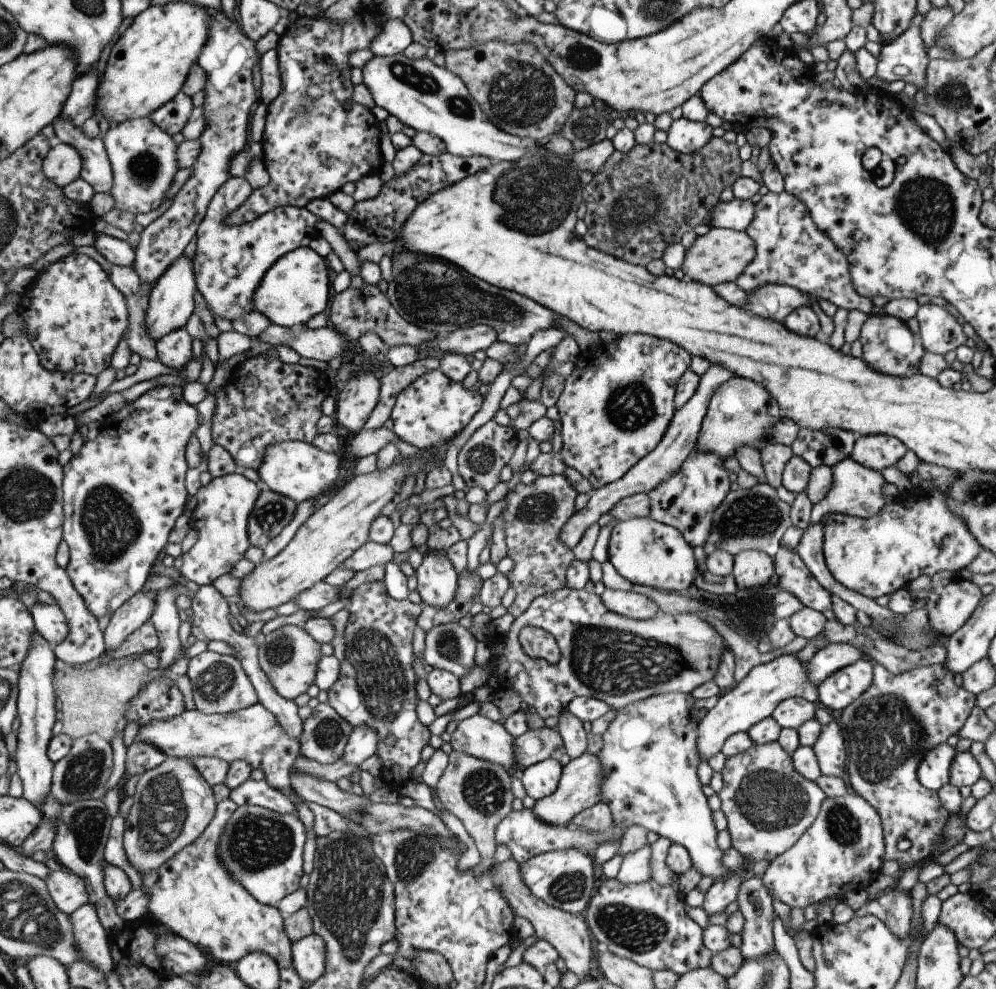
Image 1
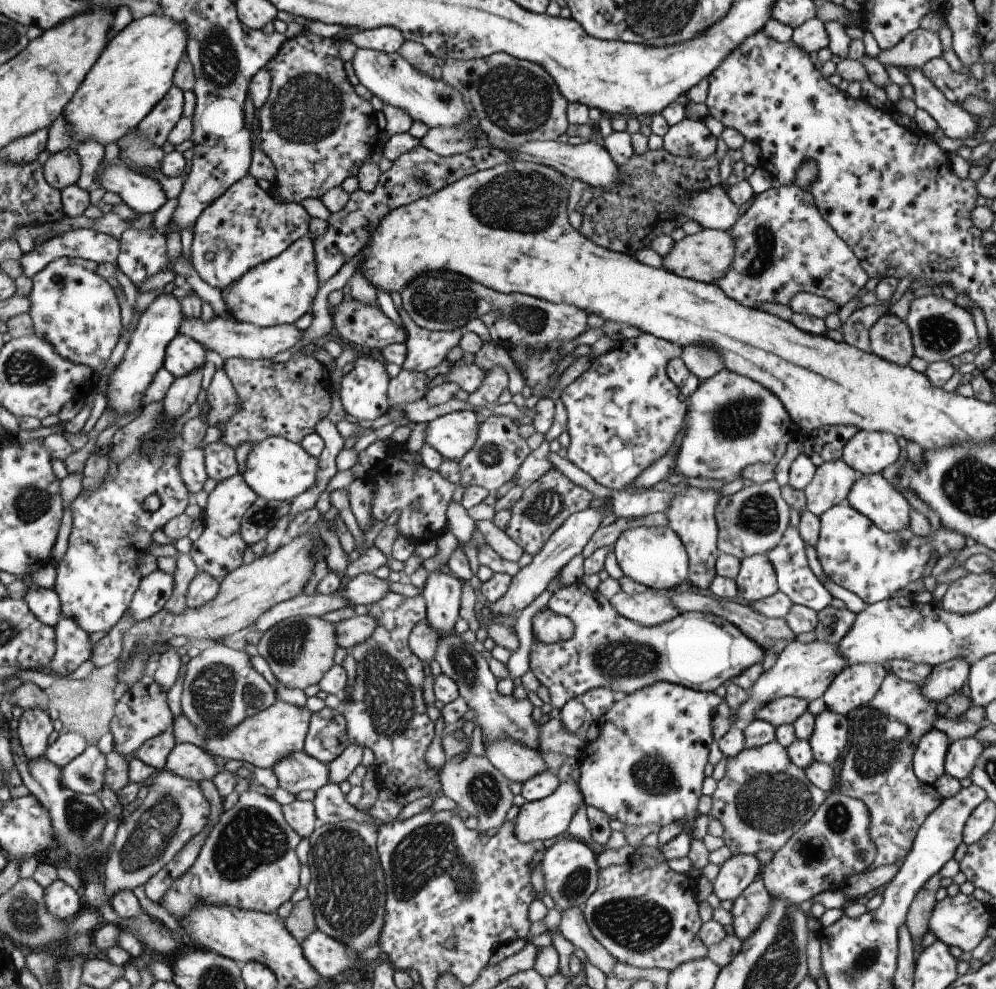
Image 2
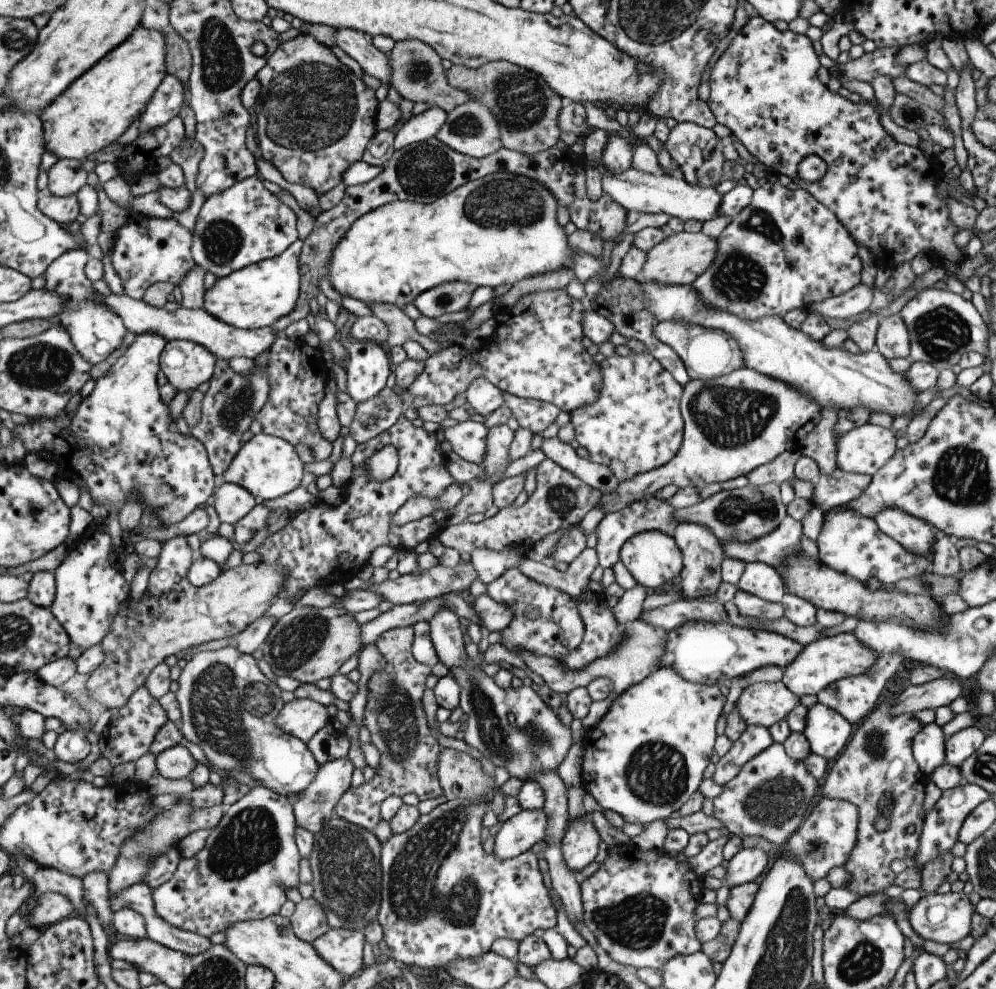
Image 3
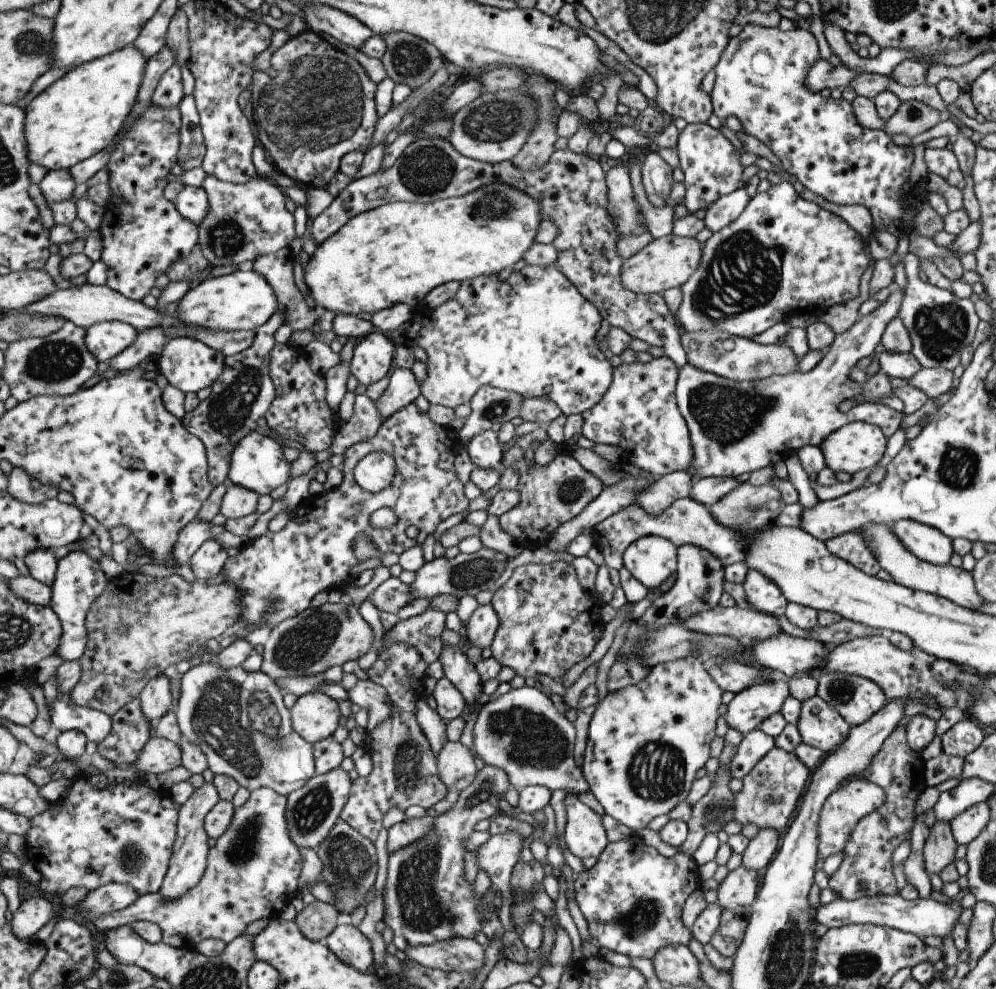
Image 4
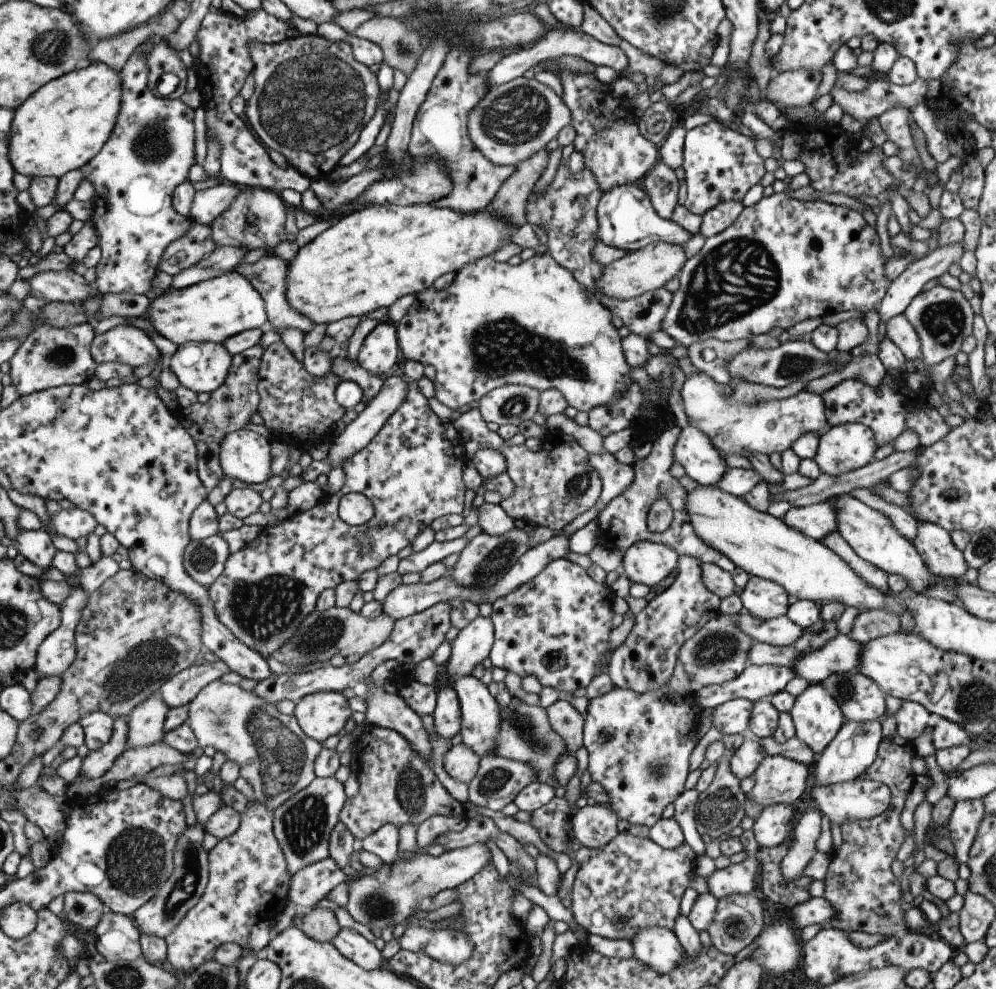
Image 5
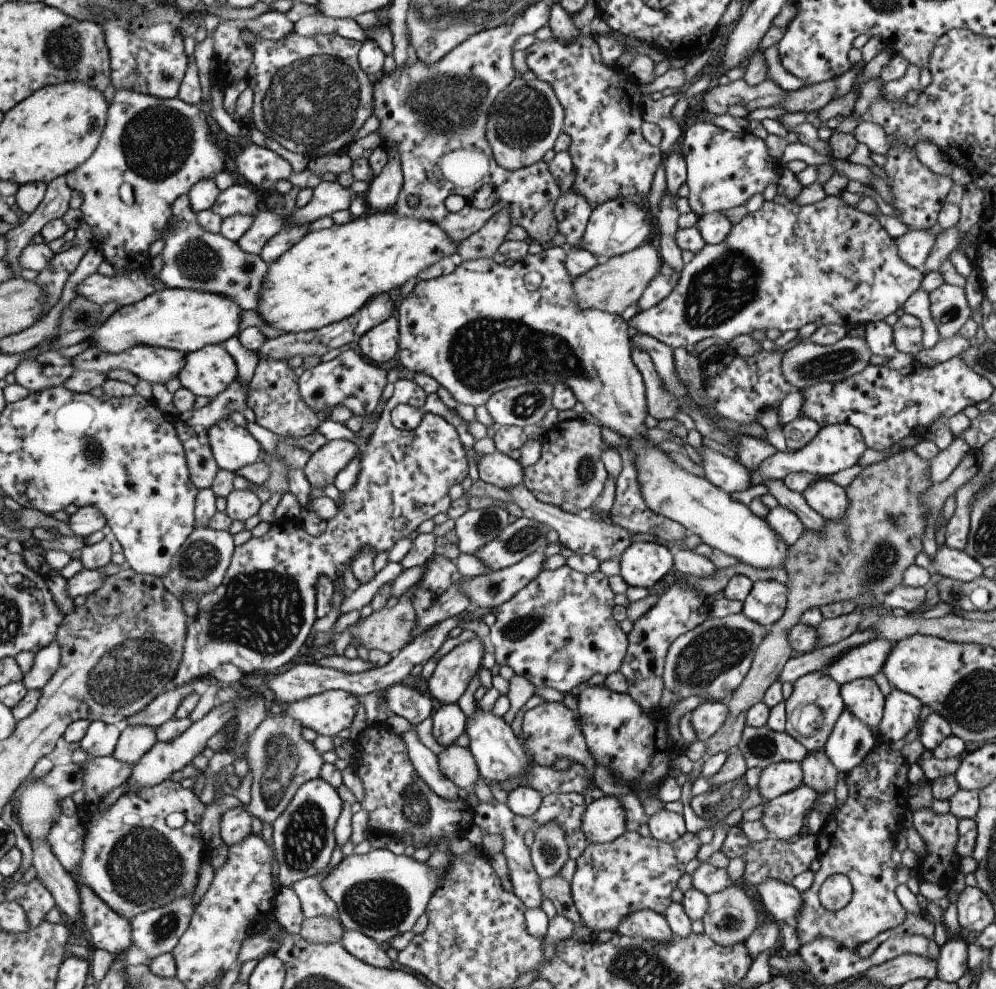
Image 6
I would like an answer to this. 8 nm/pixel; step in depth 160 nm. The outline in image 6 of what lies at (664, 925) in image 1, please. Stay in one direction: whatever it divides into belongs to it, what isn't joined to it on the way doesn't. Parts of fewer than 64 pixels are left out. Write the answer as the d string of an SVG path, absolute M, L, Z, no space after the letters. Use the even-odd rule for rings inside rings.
M627 830L612 842L589 843L575 858L575 871L570 881L571 899L582 925L589 928L592 934L603 930L615 933L619 922L625 920L625 916L631 912L653 910L657 914L663 914L671 904L671 892L675 890L679 876L684 874L686 864L697 856L700 845L699 838L689 832L685 832L675 842L663 843Z

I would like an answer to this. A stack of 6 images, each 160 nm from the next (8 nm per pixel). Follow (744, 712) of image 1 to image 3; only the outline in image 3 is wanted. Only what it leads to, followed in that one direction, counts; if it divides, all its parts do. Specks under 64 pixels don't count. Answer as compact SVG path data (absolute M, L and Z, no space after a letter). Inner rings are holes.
M840 633L831 637L821 637L804 645L803 650L791 661L791 664L782 669L780 681L798 697L816 695L824 686L836 680L866 673L878 658L878 654L854 634Z

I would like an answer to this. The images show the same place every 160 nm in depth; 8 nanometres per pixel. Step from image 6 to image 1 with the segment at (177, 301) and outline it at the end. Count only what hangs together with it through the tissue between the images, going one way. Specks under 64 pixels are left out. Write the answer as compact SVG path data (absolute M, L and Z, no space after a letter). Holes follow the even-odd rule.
M309 247L290 250L264 272L252 292L252 310L265 316L274 325L290 328L303 325L311 316L327 310L332 295L331 276L327 260Z

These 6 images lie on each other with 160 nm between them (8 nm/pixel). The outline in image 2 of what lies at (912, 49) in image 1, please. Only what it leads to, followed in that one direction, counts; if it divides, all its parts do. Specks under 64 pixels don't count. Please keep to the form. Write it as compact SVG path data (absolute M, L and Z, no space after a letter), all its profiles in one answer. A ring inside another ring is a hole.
M920 69L901 70L914 90L914 103L925 110L944 136L965 140L973 137L978 130L978 122L973 115L965 112L959 105L949 102L932 84L924 78Z

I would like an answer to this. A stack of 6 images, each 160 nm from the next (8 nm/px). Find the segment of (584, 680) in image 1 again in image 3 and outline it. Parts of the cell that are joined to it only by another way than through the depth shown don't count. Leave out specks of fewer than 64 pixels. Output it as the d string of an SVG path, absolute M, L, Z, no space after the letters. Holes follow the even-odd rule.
M594 596L589 602L575 598L576 607L584 624L584 635L575 650L559 662L571 670L583 668L592 660L607 654L621 640L623 628L614 622L604 597ZM687 621L680 626L679 631L673 629L668 632L665 652L658 666L672 668L678 672L679 676L688 681L720 686L723 681L727 682L742 677L759 667L771 665L784 669L788 664L791 664L791 661L803 650L803 647L804 645L773 631L739 628L728 623Z

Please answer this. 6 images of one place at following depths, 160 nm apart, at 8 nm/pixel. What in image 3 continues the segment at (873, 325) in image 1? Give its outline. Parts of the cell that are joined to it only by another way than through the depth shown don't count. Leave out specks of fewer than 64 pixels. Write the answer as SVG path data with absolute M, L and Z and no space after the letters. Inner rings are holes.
M896 314L881 318L874 336L879 354L887 361L889 358L908 358L909 337L905 323Z

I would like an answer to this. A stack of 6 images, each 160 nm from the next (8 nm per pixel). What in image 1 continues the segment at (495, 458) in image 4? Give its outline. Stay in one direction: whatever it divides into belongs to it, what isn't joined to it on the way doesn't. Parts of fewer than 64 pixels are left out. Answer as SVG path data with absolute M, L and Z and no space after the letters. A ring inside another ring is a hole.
M433 369L416 378L397 394L390 414L393 432L398 438L419 449L439 449L459 434L481 406L482 392L465 389Z

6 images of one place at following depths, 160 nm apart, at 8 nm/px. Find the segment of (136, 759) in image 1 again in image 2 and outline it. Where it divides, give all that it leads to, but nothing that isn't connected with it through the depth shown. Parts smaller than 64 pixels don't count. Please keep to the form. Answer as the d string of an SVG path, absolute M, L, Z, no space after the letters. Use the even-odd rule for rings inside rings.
M167 730L146 740L135 752L127 754L123 758L128 763L137 758L147 766L153 766L156 770L163 770L166 756L175 745L176 742L173 741L171 731Z

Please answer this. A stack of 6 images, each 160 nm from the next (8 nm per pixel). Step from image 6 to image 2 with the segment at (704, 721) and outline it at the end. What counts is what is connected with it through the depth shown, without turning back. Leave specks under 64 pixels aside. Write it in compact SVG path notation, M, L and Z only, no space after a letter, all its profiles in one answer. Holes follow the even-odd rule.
M794 696L777 697L766 702L754 716L755 719L768 722L772 727L792 724L806 710L808 701Z

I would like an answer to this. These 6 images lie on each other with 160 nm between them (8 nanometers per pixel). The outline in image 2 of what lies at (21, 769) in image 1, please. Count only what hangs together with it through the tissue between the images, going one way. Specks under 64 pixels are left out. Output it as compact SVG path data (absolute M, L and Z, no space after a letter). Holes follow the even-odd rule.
M27 709L19 719L18 733L29 758L36 759L47 754L49 734L53 730L48 711Z

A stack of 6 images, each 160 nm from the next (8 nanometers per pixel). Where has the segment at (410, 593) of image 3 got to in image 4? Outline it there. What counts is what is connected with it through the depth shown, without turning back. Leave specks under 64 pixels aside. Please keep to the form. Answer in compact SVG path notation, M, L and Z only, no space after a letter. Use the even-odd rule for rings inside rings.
M481 545L479 550L471 554L457 553L449 560L445 557L439 557L424 562L423 566L415 571L415 580L408 585L408 589L414 598L431 598L437 595L451 595L452 597L461 598L465 594L475 596L481 590L492 592L493 584L501 576L501 572L505 570L508 559L505 554L488 549L484 545Z

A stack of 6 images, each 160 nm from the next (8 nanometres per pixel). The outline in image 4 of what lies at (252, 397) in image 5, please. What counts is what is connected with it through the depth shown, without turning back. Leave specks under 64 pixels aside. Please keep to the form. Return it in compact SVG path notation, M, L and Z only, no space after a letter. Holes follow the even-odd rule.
M275 311L259 328L254 330L251 346L224 358L222 374L211 384L210 396L192 411L184 411L180 418L183 428L197 437L204 446L207 478L212 487L227 483L230 452L234 444L255 430L257 418L264 416L274 397L274 388L268 375L270 350L276 343L273 333L284 322L284 313Z

